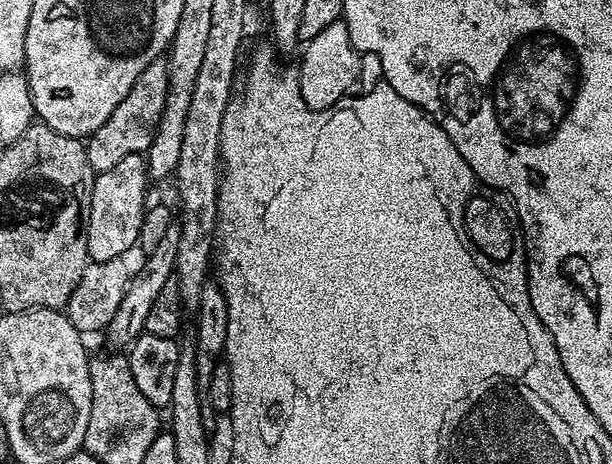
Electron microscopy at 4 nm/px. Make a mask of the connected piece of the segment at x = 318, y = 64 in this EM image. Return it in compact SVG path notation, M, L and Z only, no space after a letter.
M343 20L327 26L322 33L306 43L303 60L298 67L301 97L313 111L321 111L340 103L348 92L361 68L361 88L368 90L375 87L382 79L381 63L377 56L360 53L351 42L350 32Z

